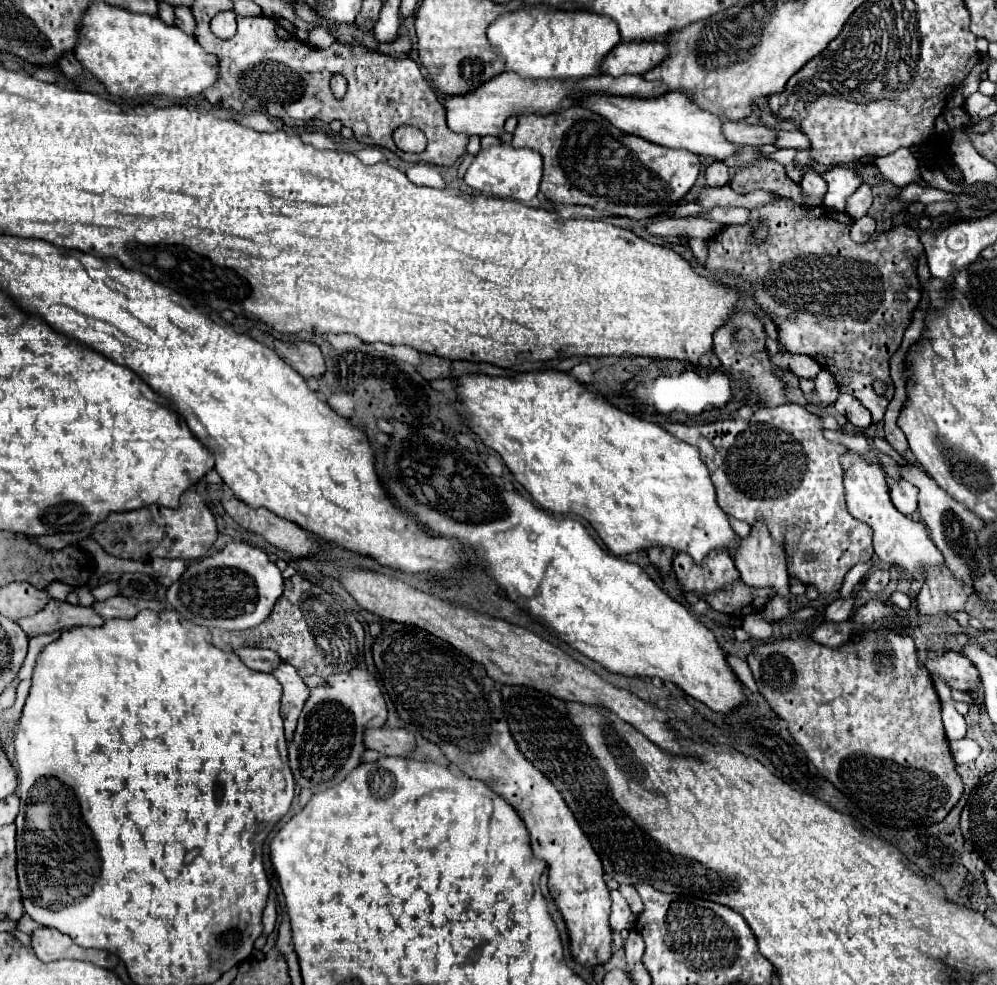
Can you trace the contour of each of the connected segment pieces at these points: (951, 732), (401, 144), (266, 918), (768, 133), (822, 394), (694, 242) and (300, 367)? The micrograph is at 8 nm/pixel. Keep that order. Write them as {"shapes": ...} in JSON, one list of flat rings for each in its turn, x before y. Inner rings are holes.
{"shapes":[[[943,703,941,713,943,713,943,725,945,725,947,739,949,739,949,741,963,739,963,737,965,737,965,731,967,731,967,725,965,725,963,715,957,713,957,709,955,709,951,703]],[[402,125,393,131,393,141,401,151,407,153,421,153,427,147,427,137,423,135,423,131,407,125]],[[269,901,267,907,265,907,265,911,263,911,263,925,265,925,263,933,265,935,269,935,273,931,275,921,277,921,277,905,275,905,275,901]],[[725,121,723,123,723,135,727,141,731,141,733,145,765,145,765,143,773,143,775,139,775,131,759,125,749,125,745,121]],[[823,369,815,379,815,399,821,405,831,405,839,397,839,385,835,381,835,375,827,369]],[[691,238,689,240,689,246,691,251,693,251,693,255,695,255,695,257,699,257,701,261,705,261,705,259,707,259,706,239]],[[307,341,285,343,281,357,303,377,321,377,325,373,325,359,321,355,321,349,313,343]]]}

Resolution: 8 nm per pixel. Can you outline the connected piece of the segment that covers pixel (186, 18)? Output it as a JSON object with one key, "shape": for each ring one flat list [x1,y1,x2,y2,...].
{"shape":[[185,5,175,7,175,25,181,27,185,33,193,35,193,31,195,31,195,19,193,19,189,7,185,7]]}

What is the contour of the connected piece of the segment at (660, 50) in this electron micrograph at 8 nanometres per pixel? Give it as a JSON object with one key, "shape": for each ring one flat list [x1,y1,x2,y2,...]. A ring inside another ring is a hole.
{"shape":[[625,41,615,45,601,63,601,73,607,75,625,75,635,73,643,75,653,69,667,57,665,43,647,43,647,41]]}

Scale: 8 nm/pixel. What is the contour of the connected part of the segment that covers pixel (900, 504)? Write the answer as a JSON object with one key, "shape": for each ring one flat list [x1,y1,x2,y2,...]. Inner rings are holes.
{"shape":[[895,481,889,485,889,493,891,493,891,501,893,505,903,513,903,515,911,515,917,511,917,491,911,483,907,481]]}

